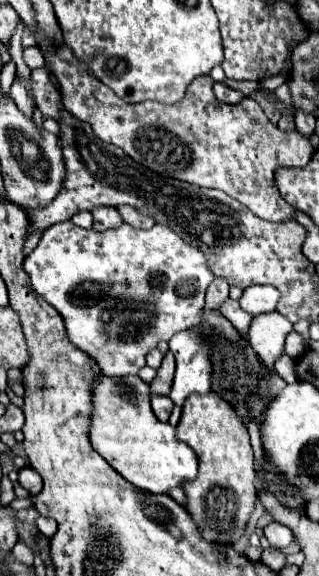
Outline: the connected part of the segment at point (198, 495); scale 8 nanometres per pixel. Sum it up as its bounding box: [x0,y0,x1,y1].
[176,391,258,545]

